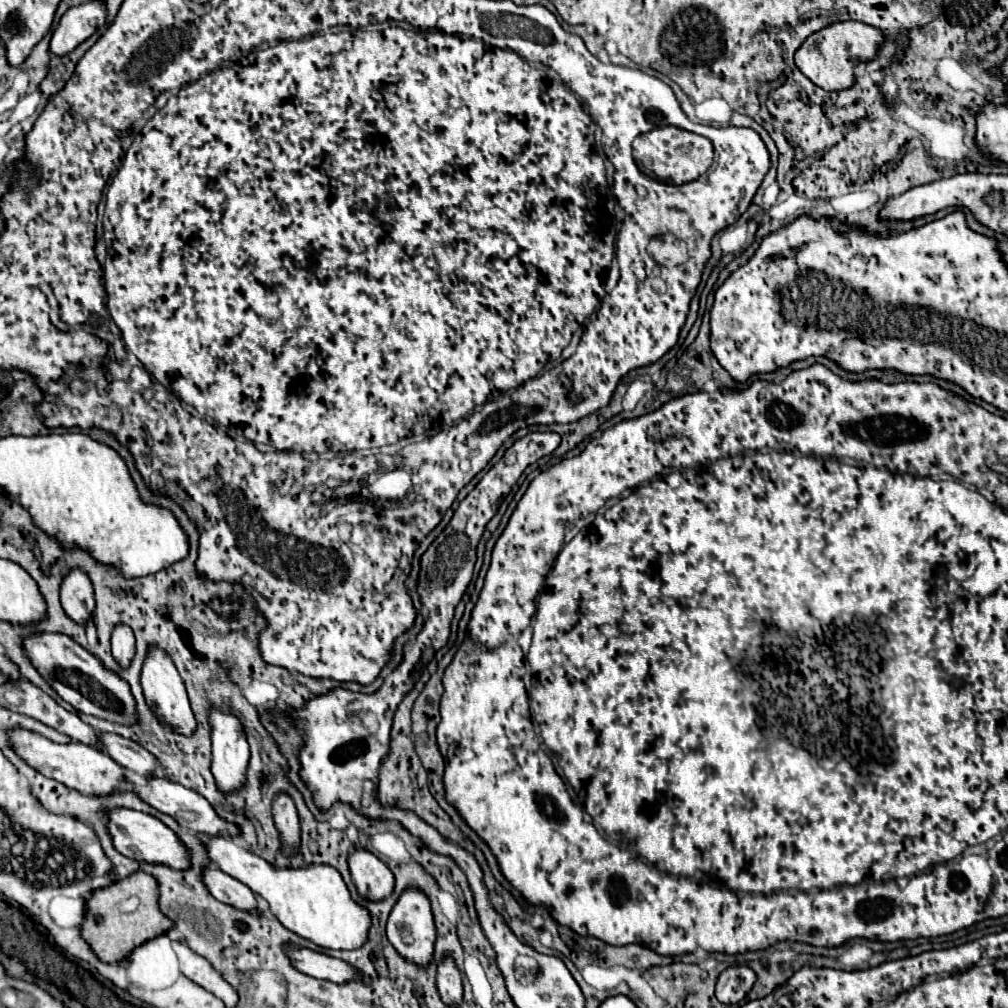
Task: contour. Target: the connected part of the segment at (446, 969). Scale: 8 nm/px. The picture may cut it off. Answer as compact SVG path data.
M445 956L437 966L437 988L445 1004L457 1006L463 998L463 984L461 984L461 972L453 958Z

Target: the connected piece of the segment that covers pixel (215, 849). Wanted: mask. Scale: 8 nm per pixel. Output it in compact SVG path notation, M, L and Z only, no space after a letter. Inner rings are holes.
M203 838L209 858L229 876L237 878L259 894L271 908L273 916L291 932L311 940L321 948L357 950L369 940L371 914L351 898L341 874L327 864L309 864L305 868L277 868L261 856L241 848L231 838Z

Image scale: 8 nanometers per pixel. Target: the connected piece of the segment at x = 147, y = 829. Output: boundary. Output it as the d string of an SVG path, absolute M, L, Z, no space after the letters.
M127 808L109 810L107 818L109 818L109 834L113 836L113 844L123 856L133 858L137 862L163 864L173 870L189 870L191 868L189 850L185 848L181 838L169 826L165 826L159 818L143 814L143 812L127 810Z

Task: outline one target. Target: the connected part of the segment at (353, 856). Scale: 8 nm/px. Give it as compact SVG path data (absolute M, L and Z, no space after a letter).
M353 848L349 854L349 870L361 896L369 900L387 898L393 892L393 874L389 866L365 848Z

